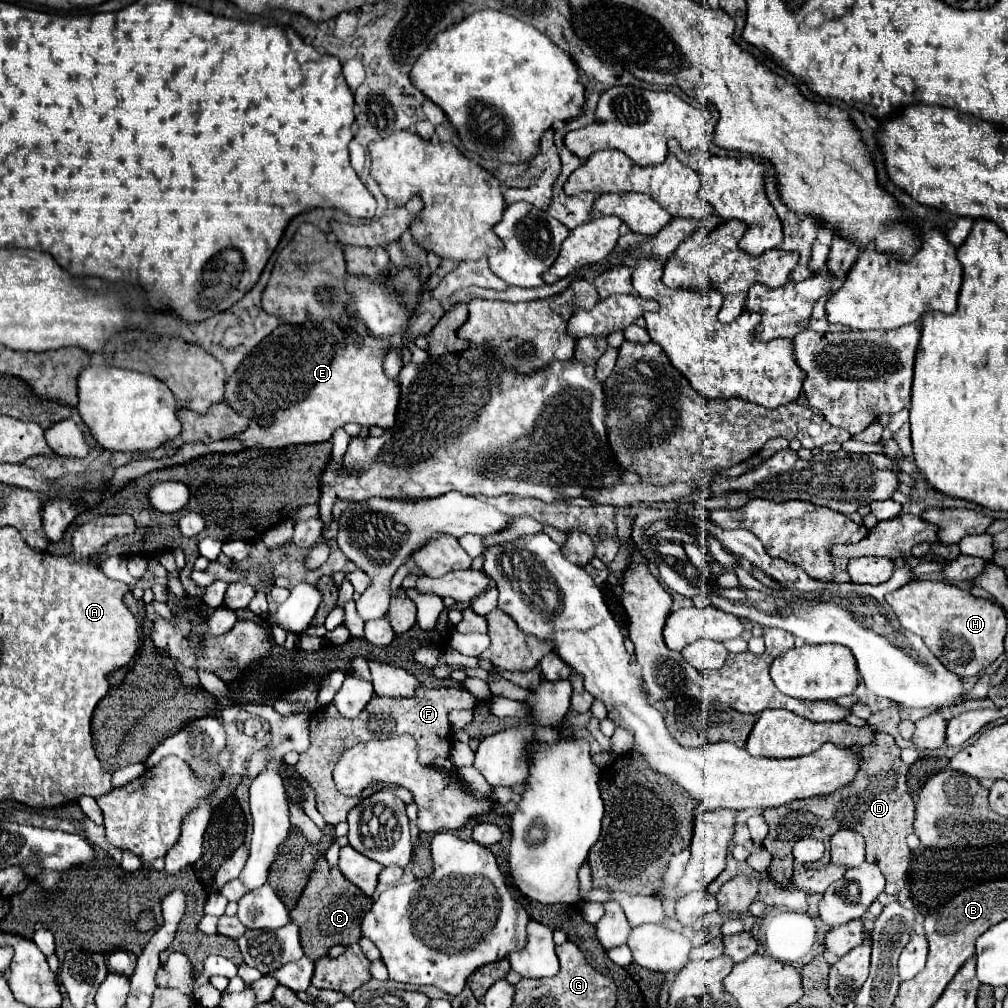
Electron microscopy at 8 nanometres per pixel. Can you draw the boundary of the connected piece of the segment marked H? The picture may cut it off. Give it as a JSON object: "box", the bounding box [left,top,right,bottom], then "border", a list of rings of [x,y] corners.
{"box":[887,581,1007,677],"border":[[[909,581],[887,595],[899,623],[925,639],[931,653],[959,677],[973,677],[987,669],[1003,651],[1007,635],[1007,613],[985,597],[975,597],[947,581]]]}

